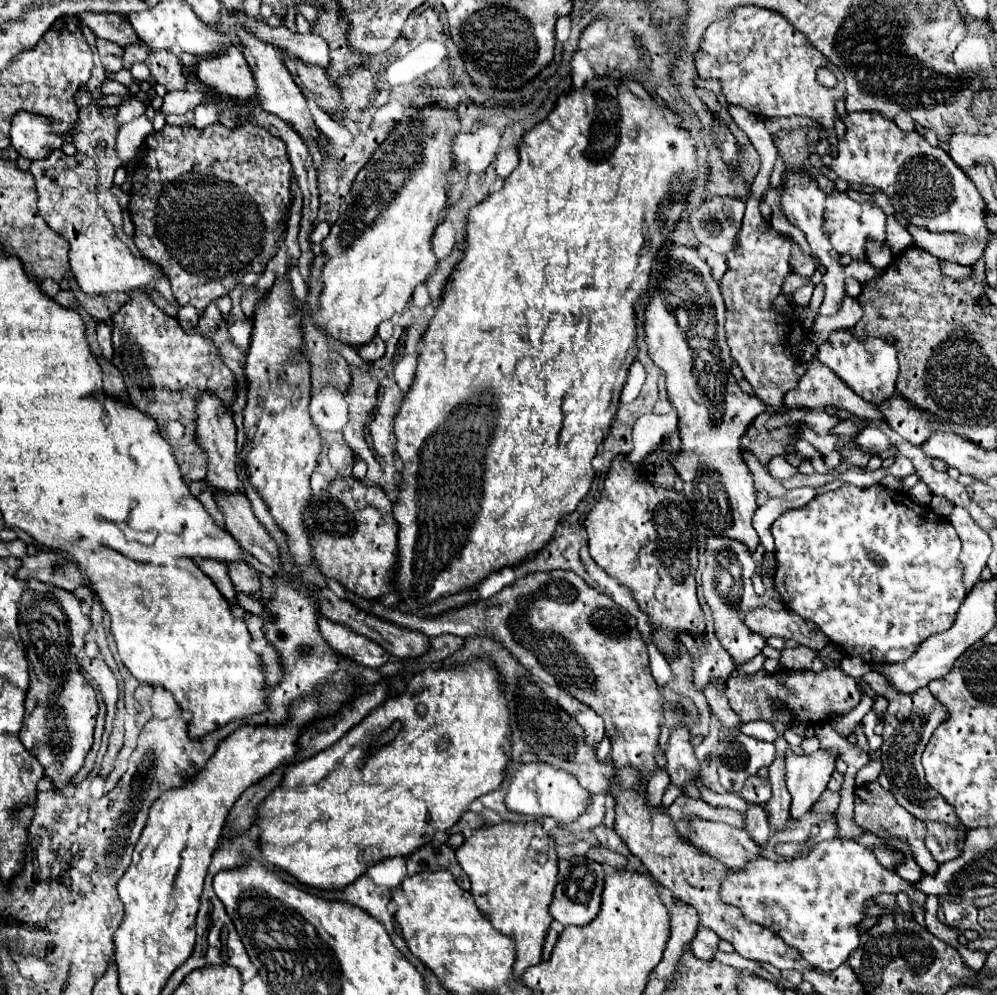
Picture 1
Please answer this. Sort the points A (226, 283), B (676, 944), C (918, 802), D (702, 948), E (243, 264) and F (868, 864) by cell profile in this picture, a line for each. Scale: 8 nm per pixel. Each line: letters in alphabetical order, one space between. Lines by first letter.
A E
B
C
D
F

